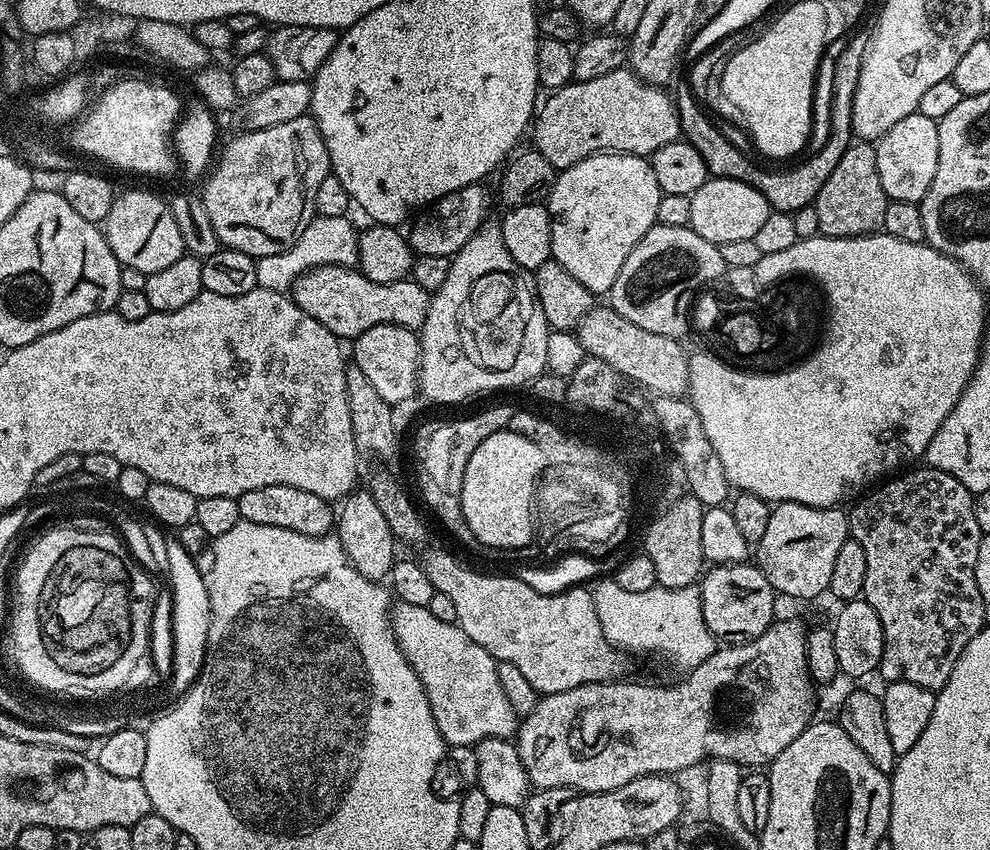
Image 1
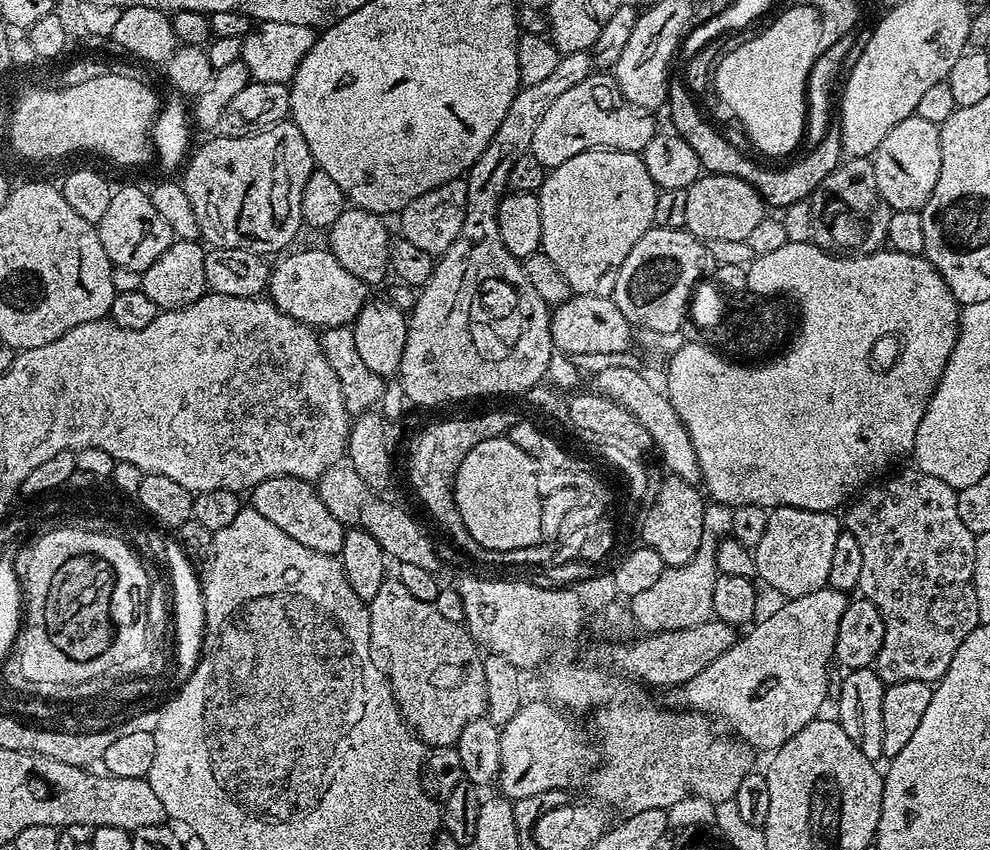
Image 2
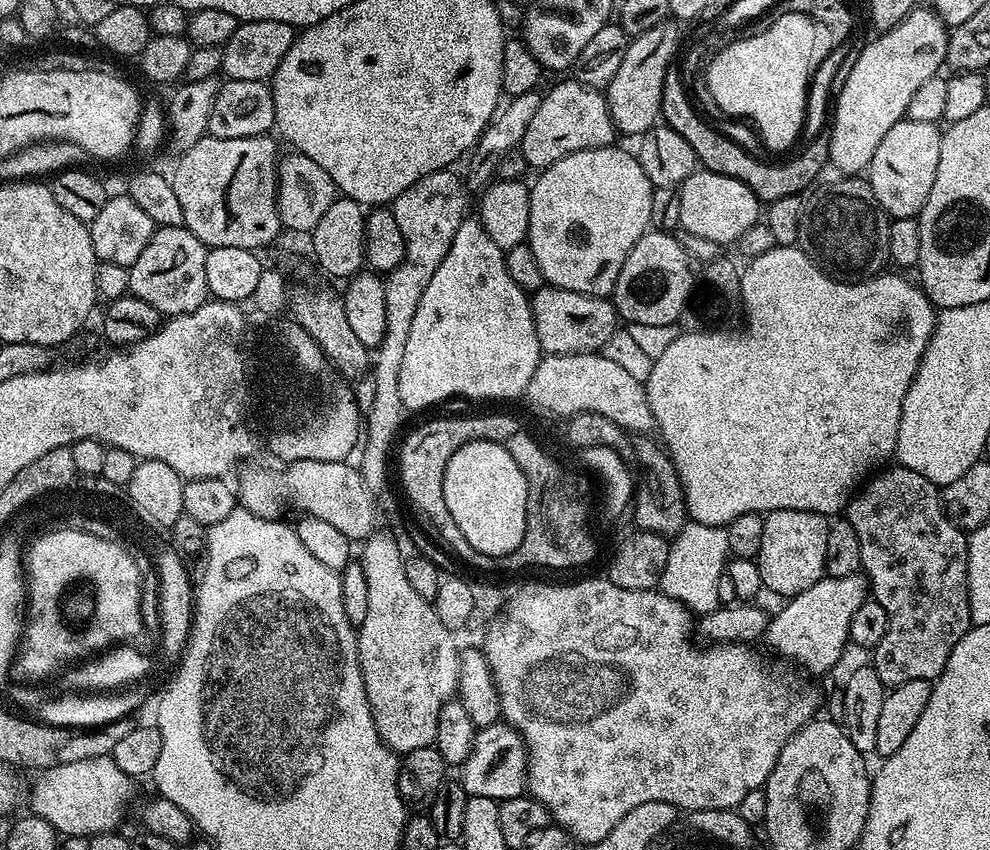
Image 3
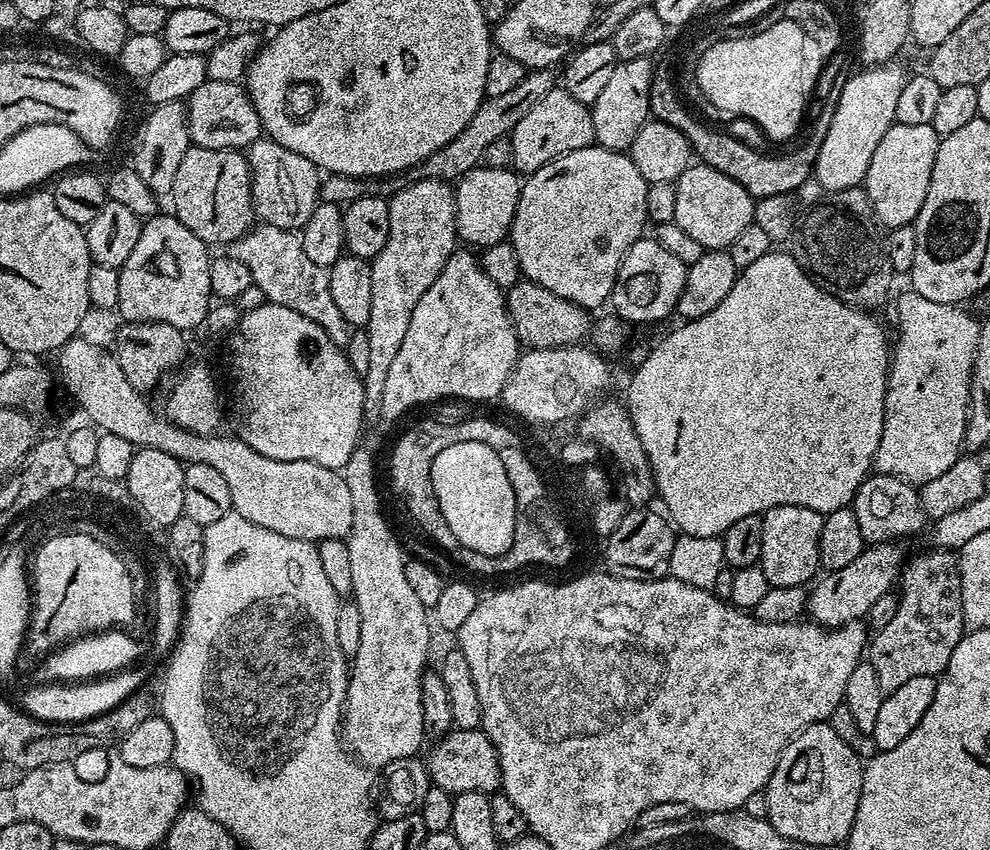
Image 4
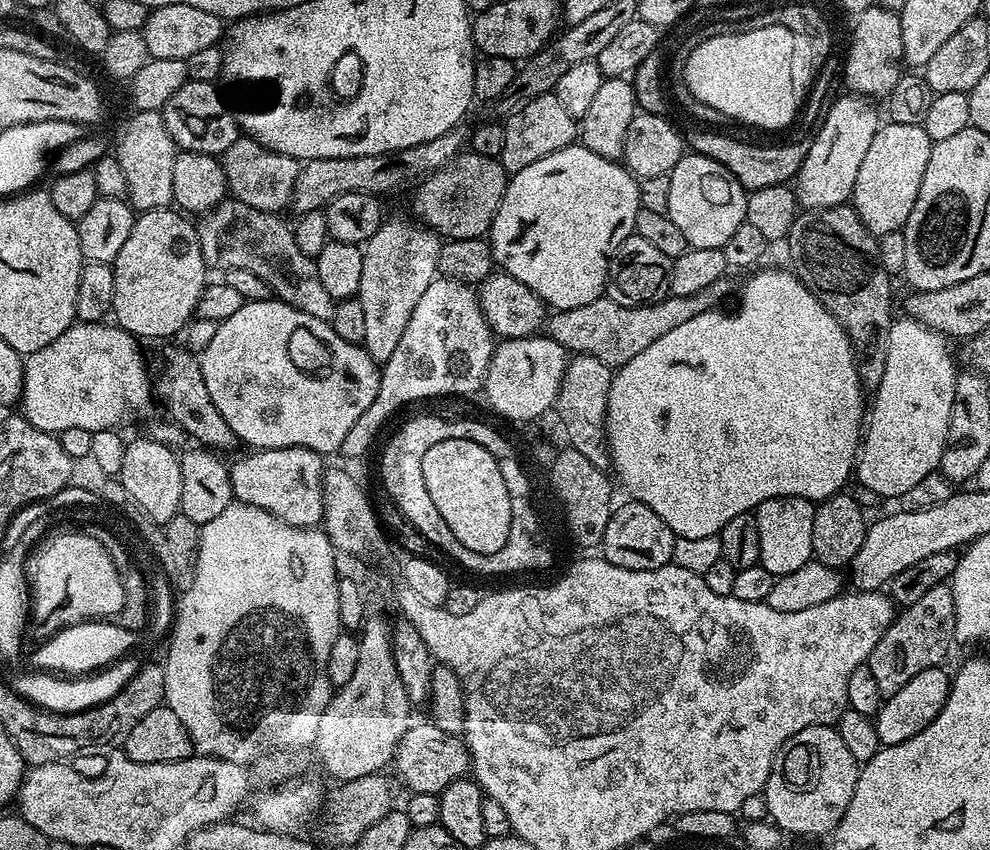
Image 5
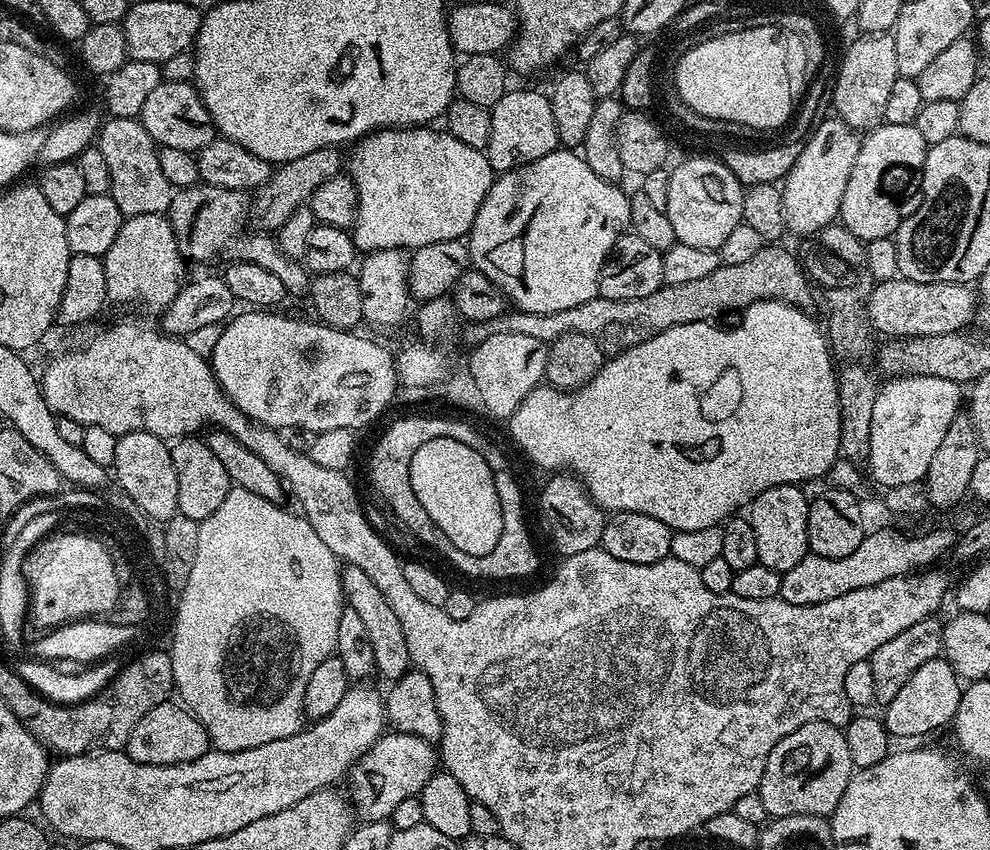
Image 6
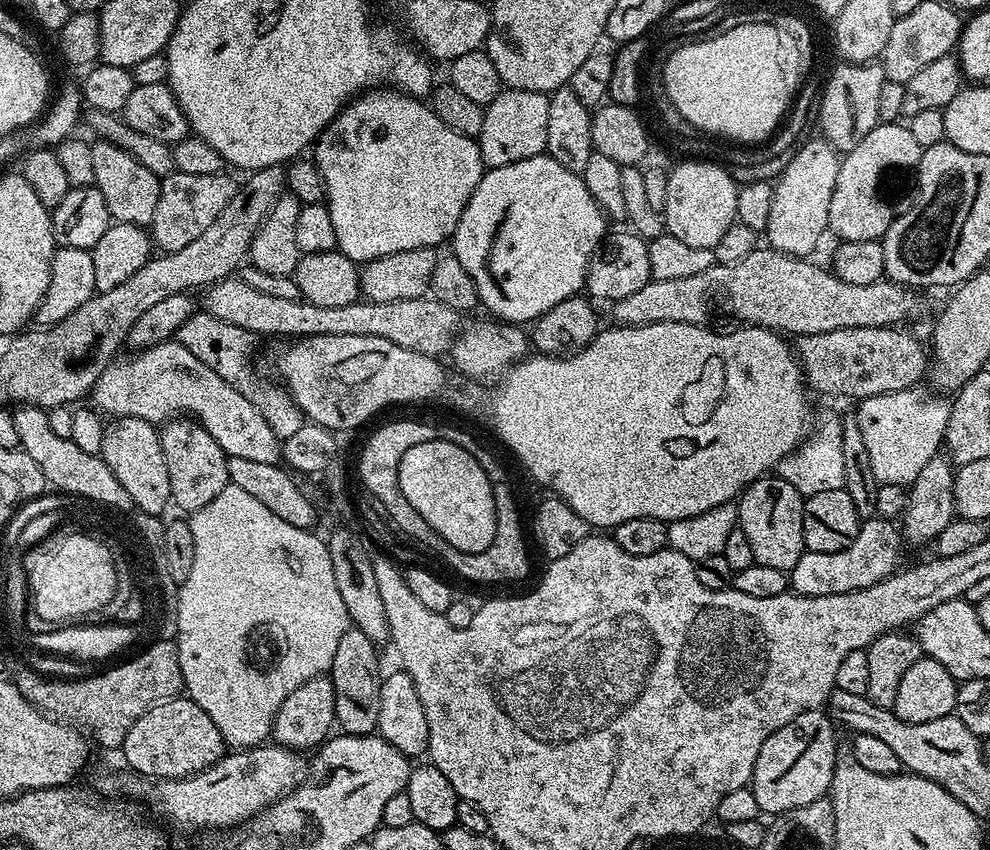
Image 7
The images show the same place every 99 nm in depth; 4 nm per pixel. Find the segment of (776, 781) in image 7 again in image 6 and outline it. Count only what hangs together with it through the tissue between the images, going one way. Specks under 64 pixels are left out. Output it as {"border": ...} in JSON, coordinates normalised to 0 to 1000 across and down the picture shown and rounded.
{"border":[[[833,847],[814,849],[814,854],[806,854],[802,864],[794,864],[794,868],[787,871],[782,882],[778,882],[766,928],[770,948],[774,948],[780,962],[798,958],[839,961],[851,934],[855,934],[862,907],[853,861]]]}

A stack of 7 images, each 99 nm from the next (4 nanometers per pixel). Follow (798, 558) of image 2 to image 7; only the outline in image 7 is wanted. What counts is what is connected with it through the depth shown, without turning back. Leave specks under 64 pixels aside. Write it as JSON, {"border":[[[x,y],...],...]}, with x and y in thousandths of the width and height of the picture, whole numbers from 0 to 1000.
{"border":[[[783,558],[769,560],[756,571],[745,585],[745,620],[754,628],[754,638],[758,638],[758,647],[762,647],[762,660],[770,666],[782,666],[782,671],[799,674],[800,667],[810,656],[814,648],[810,633],[810,605],[813,585],[809,584],[798,567]]]}

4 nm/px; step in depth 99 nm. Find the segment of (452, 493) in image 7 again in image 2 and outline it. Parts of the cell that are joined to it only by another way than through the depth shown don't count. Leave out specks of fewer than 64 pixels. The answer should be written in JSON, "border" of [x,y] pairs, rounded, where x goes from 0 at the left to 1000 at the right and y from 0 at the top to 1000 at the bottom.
{"border":[[[510,514],[496,515],[479,525],[471,539],[462,548],[460,584],[467,612],[481,638],[496,646],[515,646],[520,640],[534,640],[535,633],[543,629],[543,600],[539,600],[541,579],[537,575],[537,562],[533,559],[532,536],[523,529],[519,520]]]}

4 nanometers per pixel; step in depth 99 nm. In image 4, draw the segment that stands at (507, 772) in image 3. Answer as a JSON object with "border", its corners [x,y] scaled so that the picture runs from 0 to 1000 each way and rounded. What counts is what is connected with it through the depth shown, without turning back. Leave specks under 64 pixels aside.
{"border":[[[461,856],[431,881],[432,911],[439,926],[457,933],[458,938],[472,932],[500,933],[505,927],[505,893],[495,868],[485,856]]]}

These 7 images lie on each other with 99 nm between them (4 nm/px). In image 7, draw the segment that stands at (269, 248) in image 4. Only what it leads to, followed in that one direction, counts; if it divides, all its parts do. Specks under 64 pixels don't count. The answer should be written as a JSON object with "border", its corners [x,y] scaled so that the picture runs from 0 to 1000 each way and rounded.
{"border":[[[176,201],[162,213],[160,247],[152,265],[154,286],[163,298],[179,296],[184,289],[192,289],[200,275],[212,271],[212,266],[232,242],[240,220],[225,201],[216,205],[184,205]]]}

